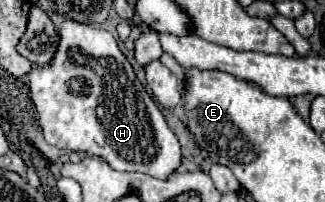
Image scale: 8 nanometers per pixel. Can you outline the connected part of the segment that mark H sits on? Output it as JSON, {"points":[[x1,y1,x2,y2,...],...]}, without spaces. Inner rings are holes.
{"points":[[64,18,60,26,60,48,52,64,30,72,30,98,36,106,46,142,56,148,96,156,114,166,114,170,134,170,154,178,168,178,180,166,180,144,176,134,168,128,162,112,138,82,130,62,108,30]]}

